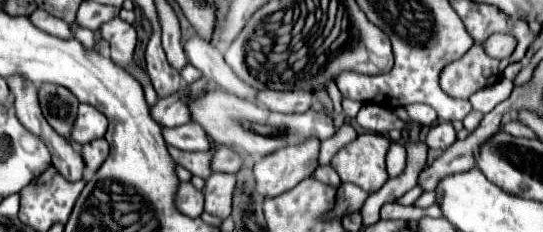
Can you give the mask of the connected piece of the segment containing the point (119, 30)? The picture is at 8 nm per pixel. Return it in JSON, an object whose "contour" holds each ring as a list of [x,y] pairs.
{"contour":[[[112,18],[112,20],[101,25],[99,30],[102,38],[110,42],[112,61],[118,66],[126,68],[130,74],[134,74],[140,80],[146,101],[148,105],[153,106],[158,99],[158,95],[146,70],[137,65],[133,59],[134,46],[136,46],[136,30],[120,18]]]}

